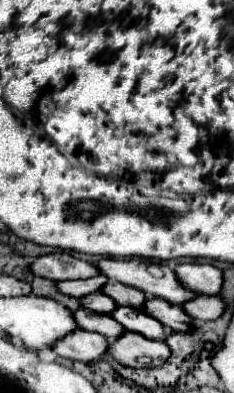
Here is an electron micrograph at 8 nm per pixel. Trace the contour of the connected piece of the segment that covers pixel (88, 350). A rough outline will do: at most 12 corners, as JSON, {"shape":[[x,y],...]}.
{"shape":[[77,329],[53,351],[83,363],[105,357],[103,335]]}

